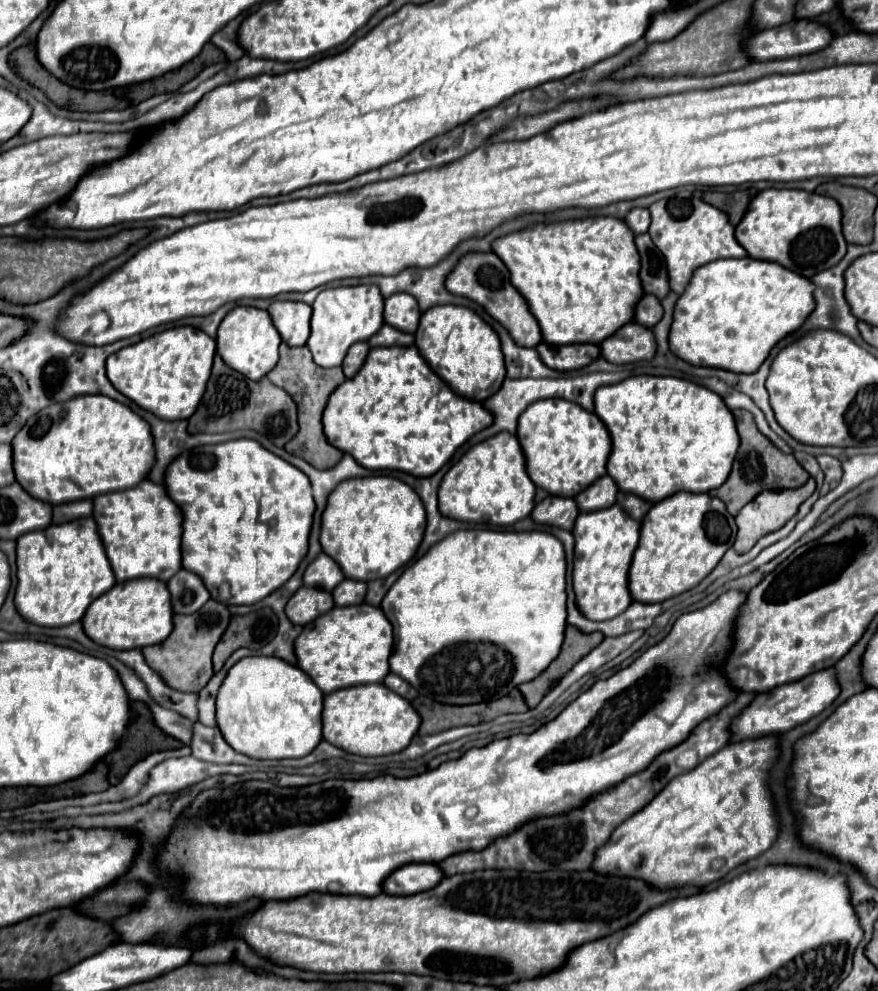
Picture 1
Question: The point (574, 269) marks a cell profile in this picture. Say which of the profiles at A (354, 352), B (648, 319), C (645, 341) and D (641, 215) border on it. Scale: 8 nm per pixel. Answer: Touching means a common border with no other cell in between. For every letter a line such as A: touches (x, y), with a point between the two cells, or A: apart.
A: apart
B: touches (634, 306)
C: touches (615, 330)
D: touches (629, 228)

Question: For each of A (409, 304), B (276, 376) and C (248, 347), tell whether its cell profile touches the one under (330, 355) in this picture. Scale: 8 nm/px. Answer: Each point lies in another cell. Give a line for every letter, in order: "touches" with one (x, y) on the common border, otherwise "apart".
A: touches (383, 311)
B: touches (316, 363)
C: apart

